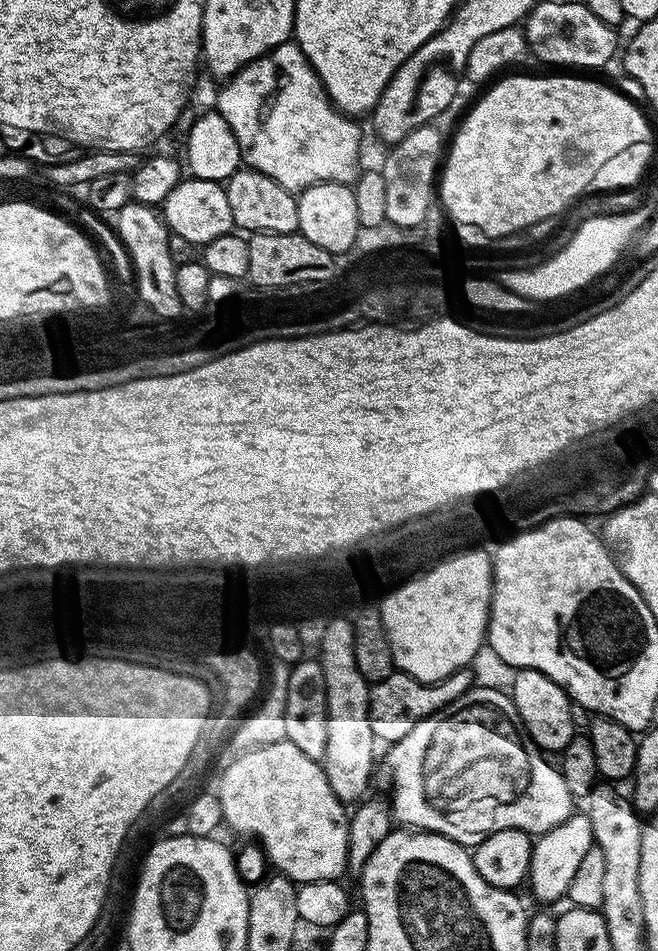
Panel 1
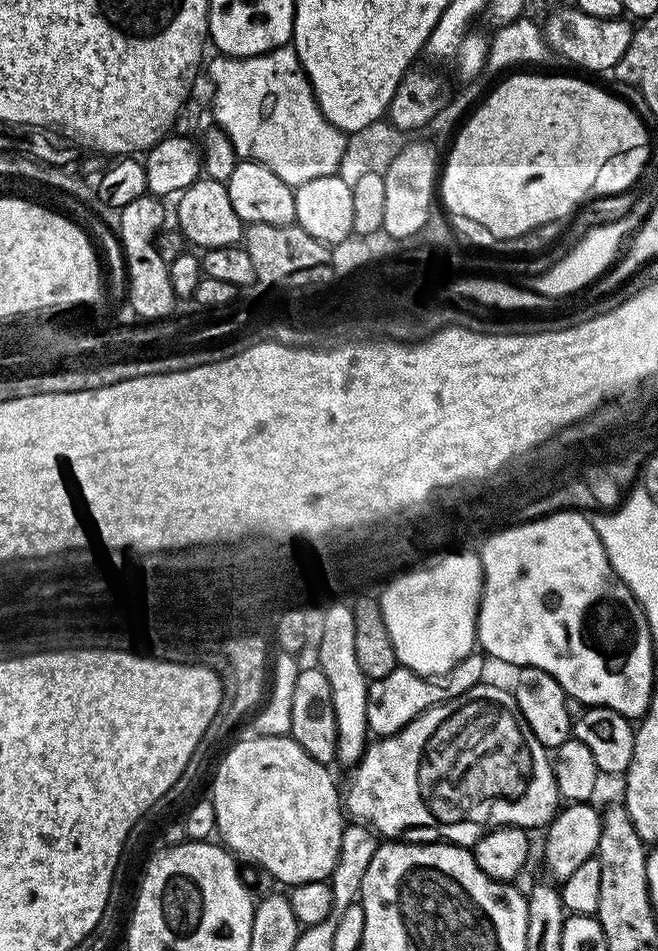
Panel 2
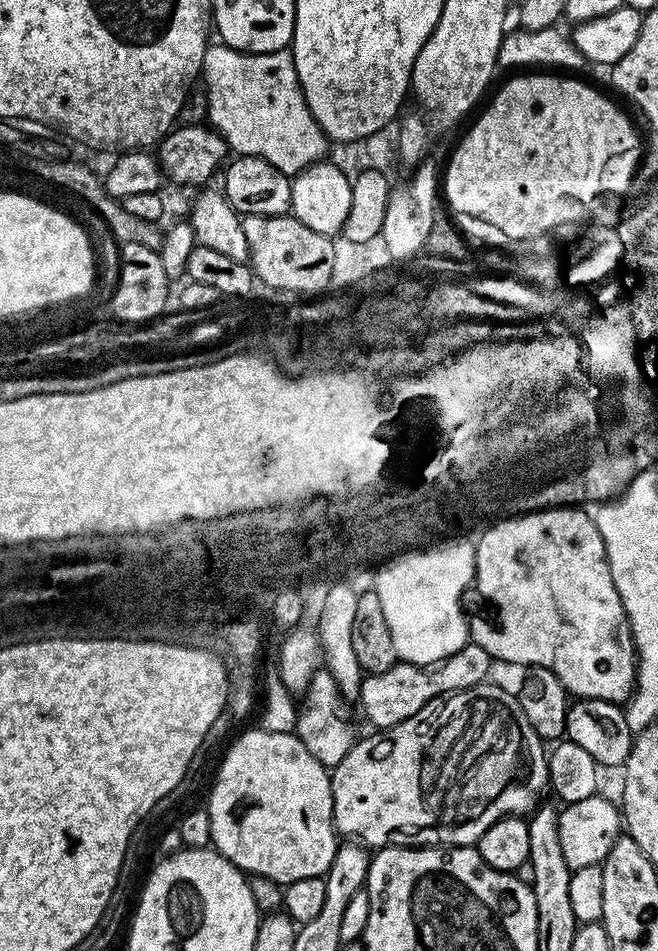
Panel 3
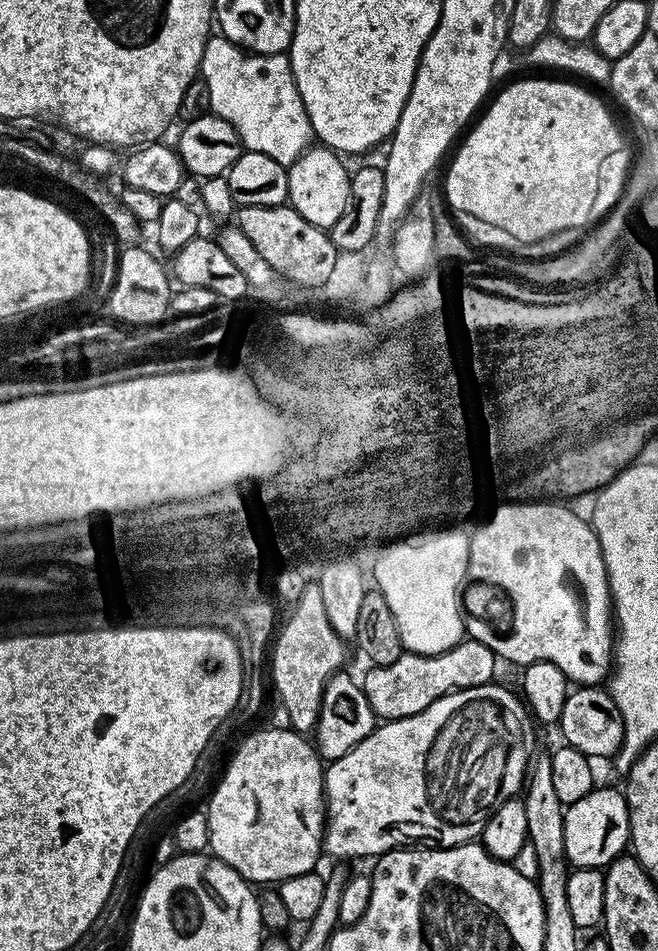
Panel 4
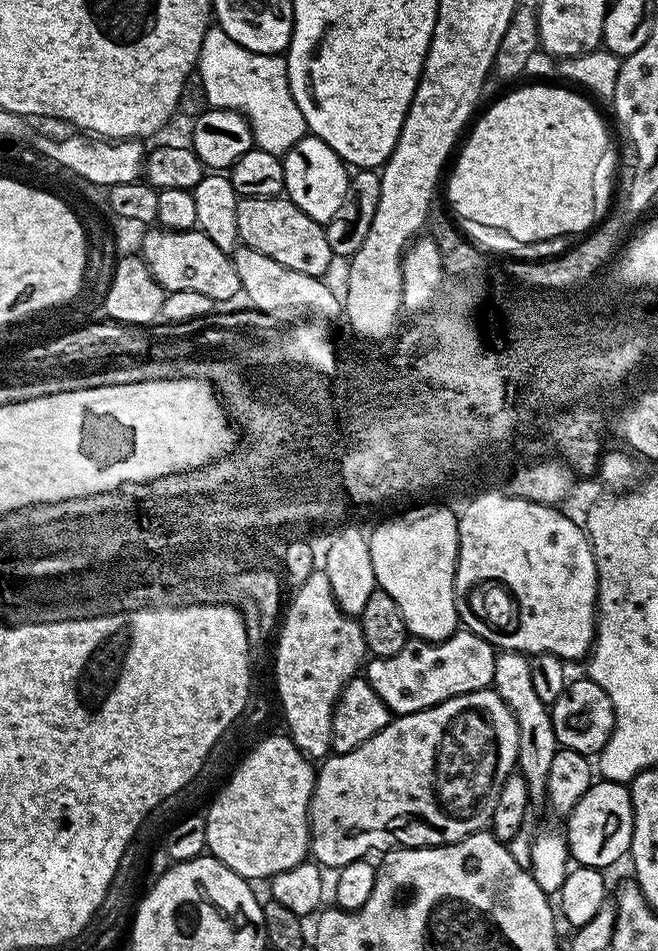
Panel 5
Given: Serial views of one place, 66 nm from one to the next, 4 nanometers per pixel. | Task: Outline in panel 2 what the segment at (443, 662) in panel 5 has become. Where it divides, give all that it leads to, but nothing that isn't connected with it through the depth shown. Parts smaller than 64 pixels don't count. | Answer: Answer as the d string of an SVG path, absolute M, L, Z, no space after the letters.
M479 655L467 656L458 666L451 668L447 676L443 678L420 676L417 672L398 666L394 670L390 670L390 674L386 674L386 678L371 681L366 694L366 722L369 733L376 738L393 736L435 704L443 704L446 700L458 698L475 684L481 683L485 679L485 657Z

